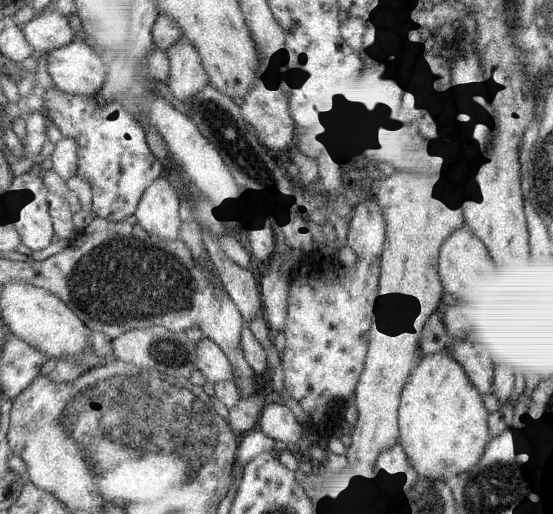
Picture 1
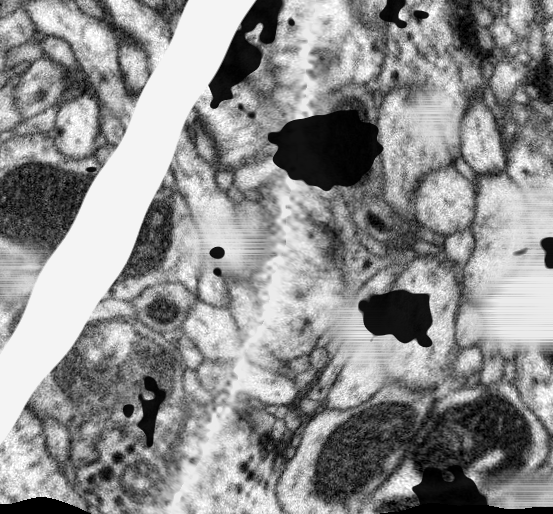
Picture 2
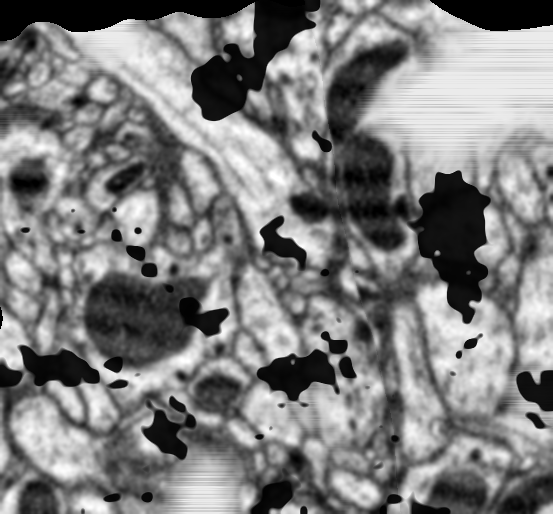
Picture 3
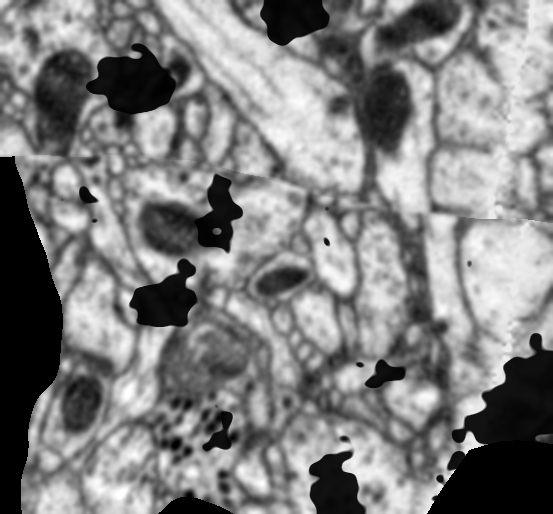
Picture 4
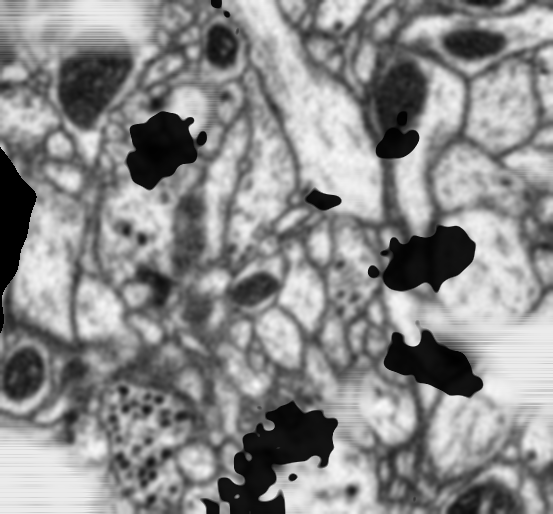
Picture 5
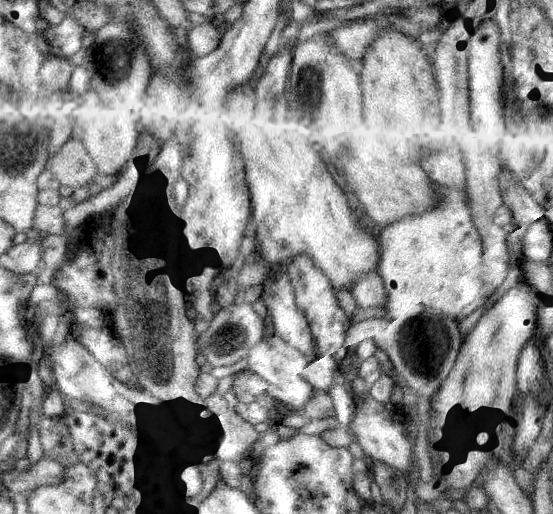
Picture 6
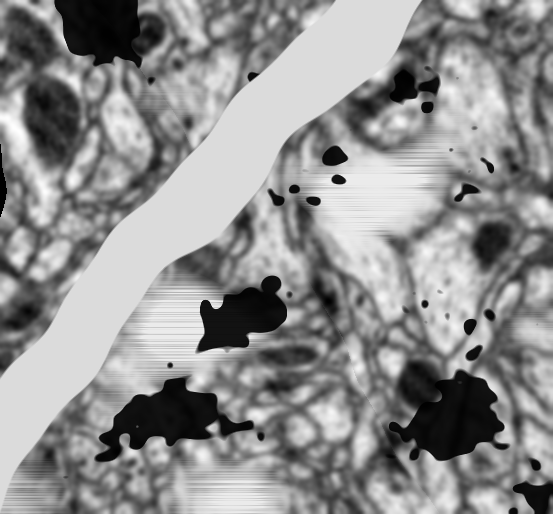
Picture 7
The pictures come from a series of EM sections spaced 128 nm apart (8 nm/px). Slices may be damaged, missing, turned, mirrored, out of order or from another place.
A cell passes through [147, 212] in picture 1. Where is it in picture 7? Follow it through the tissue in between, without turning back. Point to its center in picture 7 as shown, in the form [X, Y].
[125, 124]

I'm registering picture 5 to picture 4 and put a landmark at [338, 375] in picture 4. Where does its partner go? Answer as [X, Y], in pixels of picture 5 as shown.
[296, 388]

